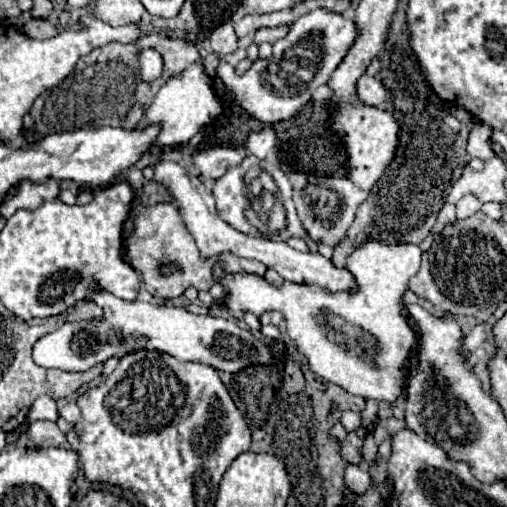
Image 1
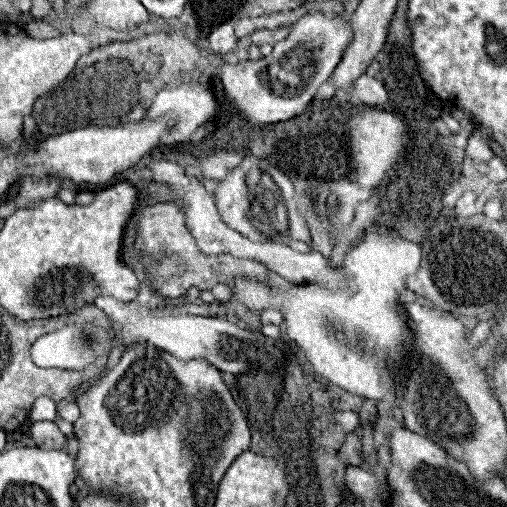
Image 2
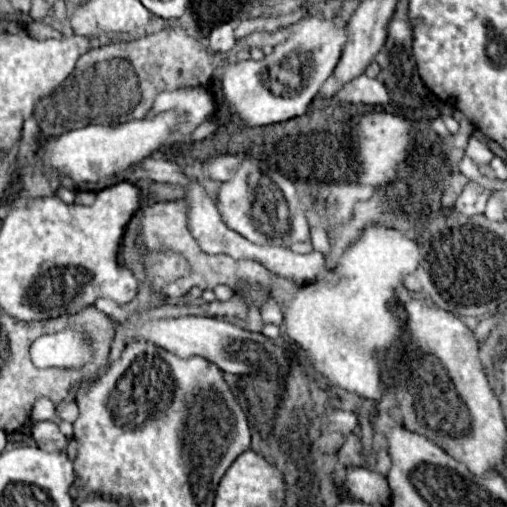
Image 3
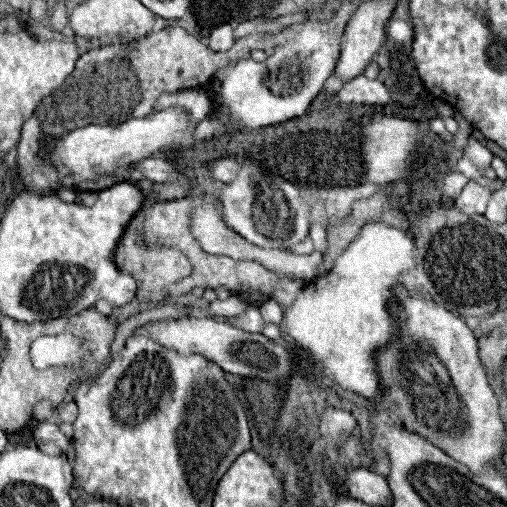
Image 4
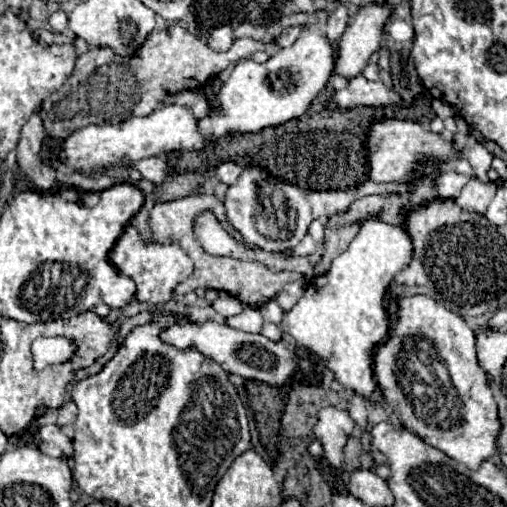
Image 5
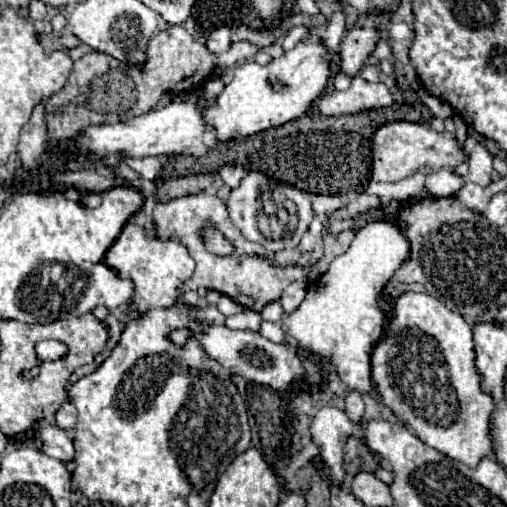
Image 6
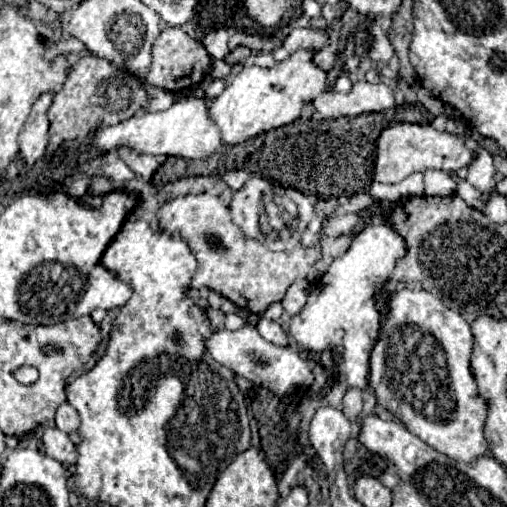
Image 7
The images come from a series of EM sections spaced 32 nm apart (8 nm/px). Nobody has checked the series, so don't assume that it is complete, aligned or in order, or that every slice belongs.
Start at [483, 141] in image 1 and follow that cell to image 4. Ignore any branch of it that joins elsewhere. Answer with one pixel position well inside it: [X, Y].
[480, 154]

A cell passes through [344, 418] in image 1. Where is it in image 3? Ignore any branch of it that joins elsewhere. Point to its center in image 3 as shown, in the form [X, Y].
[338, 421]

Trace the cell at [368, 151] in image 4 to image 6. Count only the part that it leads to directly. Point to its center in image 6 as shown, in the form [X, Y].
[401, 149]

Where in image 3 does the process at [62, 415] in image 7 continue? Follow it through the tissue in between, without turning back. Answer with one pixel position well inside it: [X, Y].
[69, 412]

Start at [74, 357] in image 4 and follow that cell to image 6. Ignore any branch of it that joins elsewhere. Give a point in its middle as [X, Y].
[49, 350]

